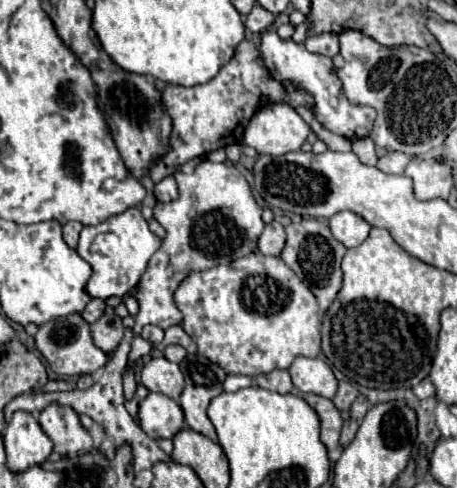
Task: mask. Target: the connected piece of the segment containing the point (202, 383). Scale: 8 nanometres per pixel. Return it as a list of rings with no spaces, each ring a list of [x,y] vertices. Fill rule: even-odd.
[[[191,353],[179,365],[185,377],[185,389],[179,397],[179,405],[185,413],[185,423],[193,431],[203,433],[211,441],[217,441],[215,427],[207,417],[207,407],[213,397],[223,393],[223,381],[227,373],[221,371],[221,367],[215,363],[209,363],[209,359]]]

